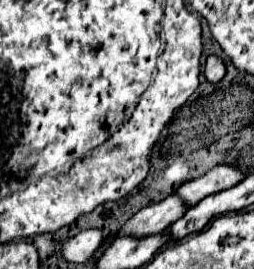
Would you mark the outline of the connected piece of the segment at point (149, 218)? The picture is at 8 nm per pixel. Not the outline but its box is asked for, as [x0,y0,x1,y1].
[120,195,192,237]

